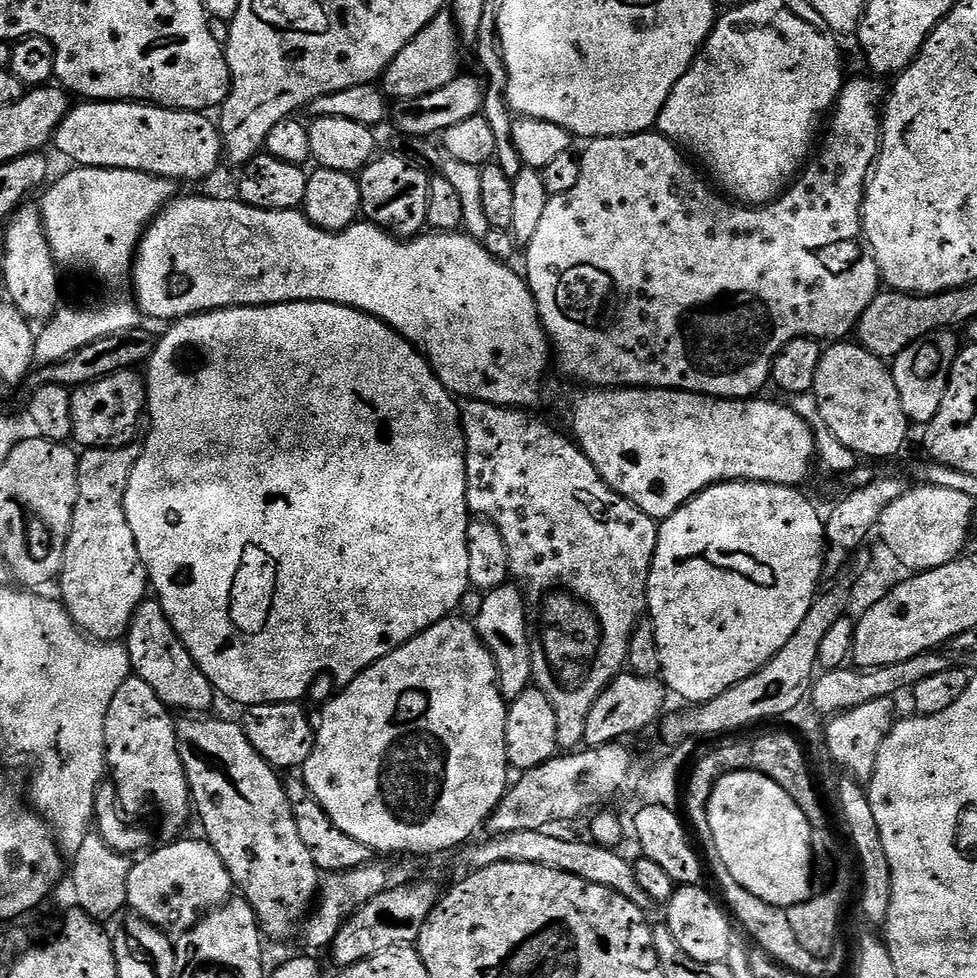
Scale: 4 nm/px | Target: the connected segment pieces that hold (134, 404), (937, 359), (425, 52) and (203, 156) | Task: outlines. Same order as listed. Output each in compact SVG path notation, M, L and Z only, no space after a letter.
M121 370L104 376L101 380L93 380L90 384L84 384L81 388L72 392L72 405L70 414L72 415L72 440L81 449L89 448L123 448L125 444L133 443L134 436L128 431L139 422L140 416L145 415L148 402L148 390L146 380L143 375L139 376L136 370Z
M952 330L932 332L918 342L906 346L906 350L902 350L891 361L894 386L898 386L898 398L902 398L902 410L913 425L928 425L934 418L940 397L946 394L948 375L958 351L956 336L957 333Z
M445 10L427 24L406 47L390 62L382 77L382 91L396 102L422 98L434 90L442 90L446 82L458 75L456 63L460 60L462 41L456 30L451 11Z
M102 100L99 102L80 102L80 105L69 107L68 113L61 118L57 124L54 133L54 148L57 148L62 155L68 160L73 160L73 165L81 168L121 168L122 170L138 170L145 172L151 176L161 176L173 182L181 182L180 180L204 180L207 176L212 176L219 166L220 160L225 159L224 154L224 138L220 135L220 129L217 121L212 120L211 115L204 112L183 112L180 108L161 108L157 105L147 102L117 102L115 100Z

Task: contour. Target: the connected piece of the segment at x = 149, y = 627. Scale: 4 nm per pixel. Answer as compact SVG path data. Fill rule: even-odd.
M146 598L136 607L136 612L132 615L132 621L128 627L126 647L128 657L132 663L133 673L140 676L142 682L146 682L146 686L150 686L150 690L154 690L154 694L158 694L160 701L163 702L169 710L181 708L184 714L207 713L204 711L212 704L212 696L214 697L213 686L206 678L206 674L202 674L198 662L194 662L190 650L186 650L182 638L178 638L174 626L166 618L166 614L162 610L159 600Z

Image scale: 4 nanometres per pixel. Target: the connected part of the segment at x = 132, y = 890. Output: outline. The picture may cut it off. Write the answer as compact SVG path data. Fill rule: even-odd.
M173 839L165 848L153 847L133 863L129 872L127 907L165 934L190 931L202 917L234 896L230 870L226 870L226 862L218 858L208 841L184 839Z

